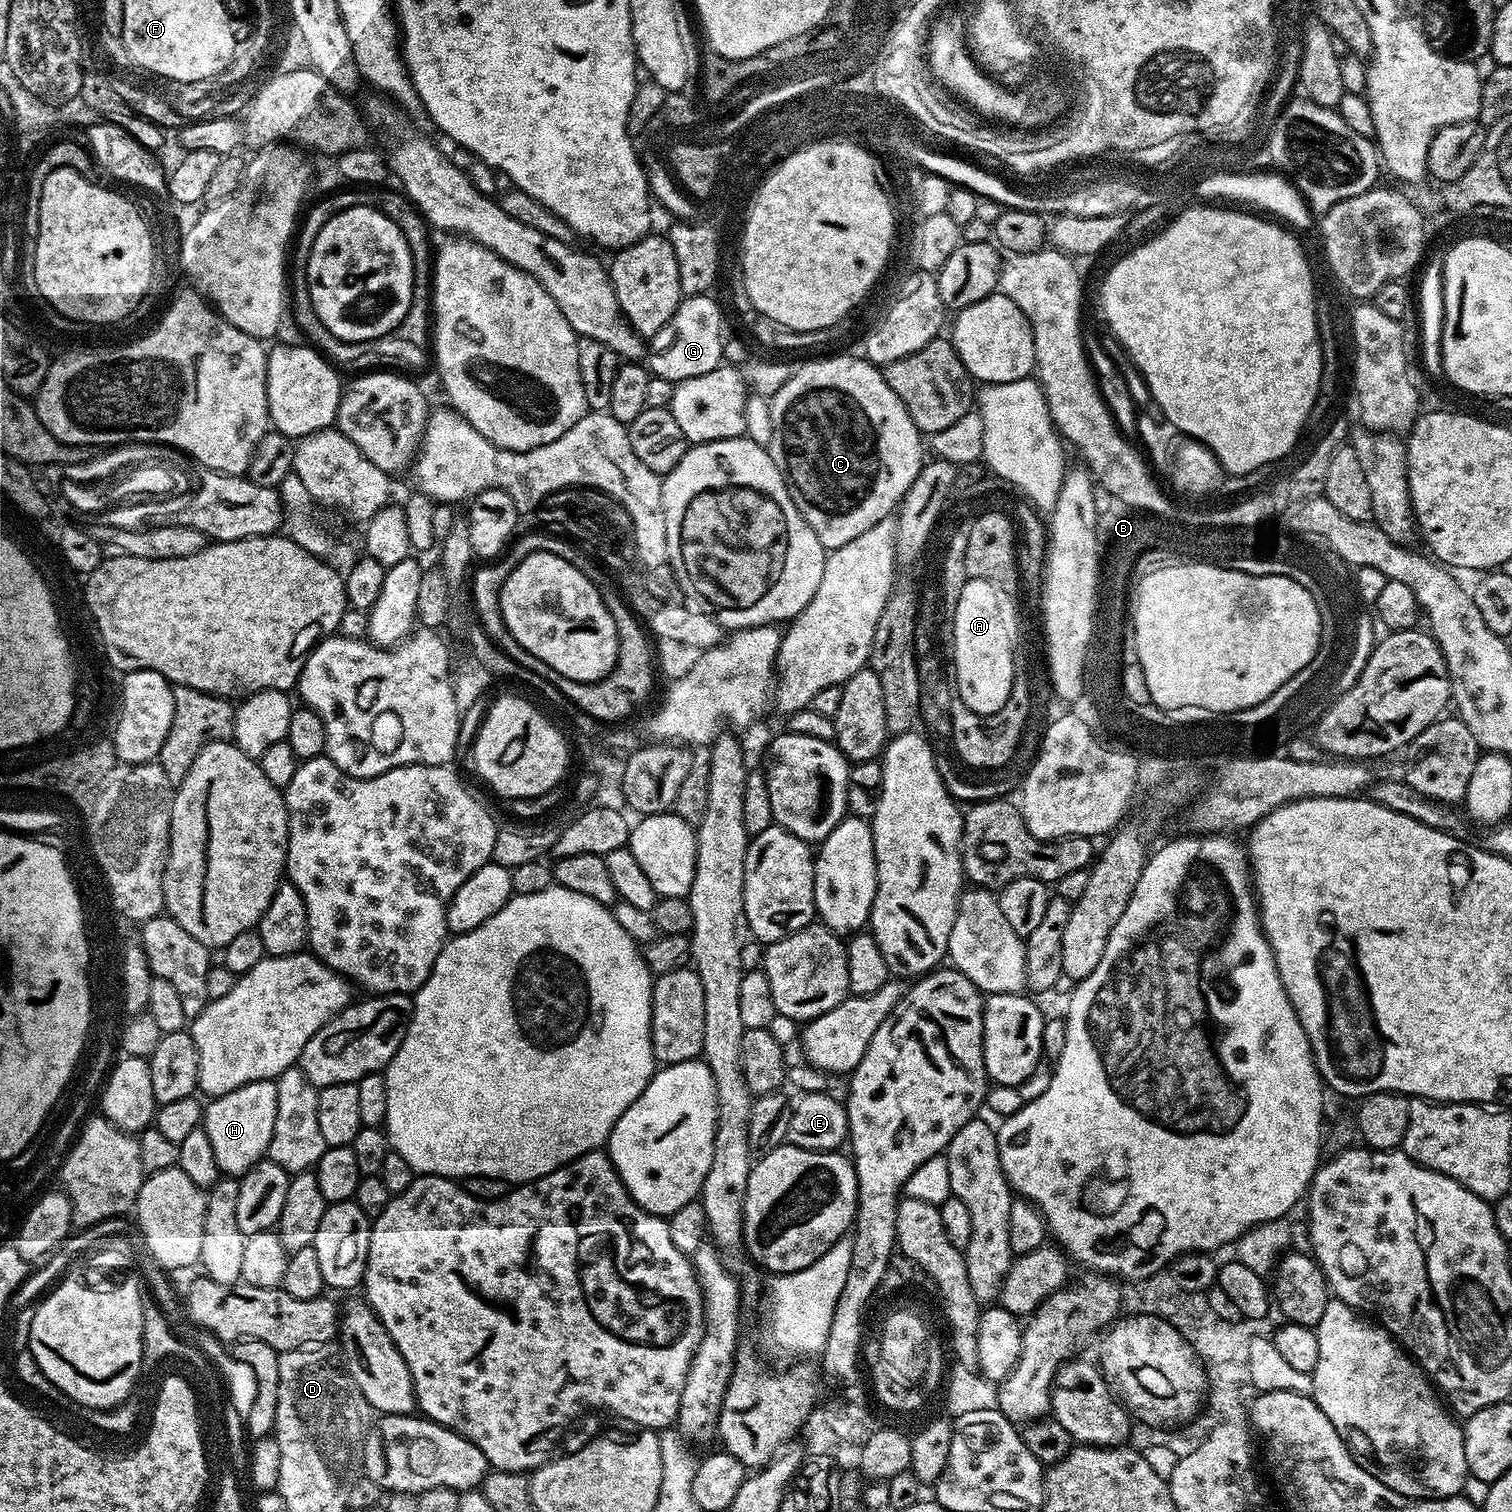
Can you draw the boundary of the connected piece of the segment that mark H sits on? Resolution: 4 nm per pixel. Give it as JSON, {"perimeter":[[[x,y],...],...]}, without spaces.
{"perimeter":[[[271,1080],[250,1082],[238,1090],[207,1101],[202,1127],[210,1137],[216,1165],[228,1178],[239,1178],[259,1160],[265,1159],[270,1138],[274,1134],[274,1114],[278,1110],[278,1094]]]}

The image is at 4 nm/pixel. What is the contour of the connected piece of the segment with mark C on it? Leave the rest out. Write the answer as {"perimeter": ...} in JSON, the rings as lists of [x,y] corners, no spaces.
{"perimeter":[[[828,356],[825,360],[812,360],[809,364],[802,366],[800,364],[790,380],[770,396],[770,416],[773,419],[773,440],[770,445],[772,461],[778,466],[778,470],[788,483],[788,493],[794,506],[798,506],[802,518],[806,518],[810,530],[814,530],[814,534],[818,534],[818,542],[822,542],[825,550],[846,546],[846,542],[858,538],[858,534],[870,530],[870,526],[889,519],[899,509],[900,504],[904,501],[906,490],[910,490],[914,478],[918,478],[920,469],[926,463],[925,441],[924,444],[920,441],[922,433],[910,418],[906,406],[902,406],[902,398],[898,398],[898,394],[894,394],[894,390],[890,390],[883,371],[877,365],[871,364],[866,358],[857,356]]]}

